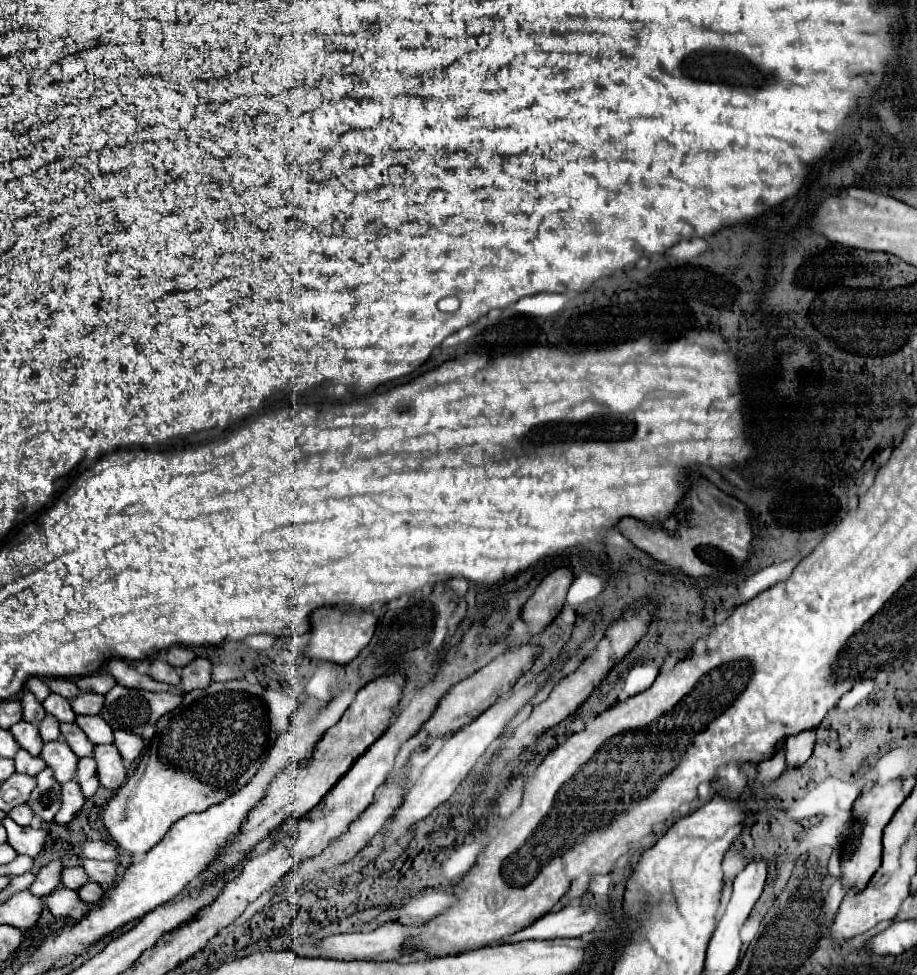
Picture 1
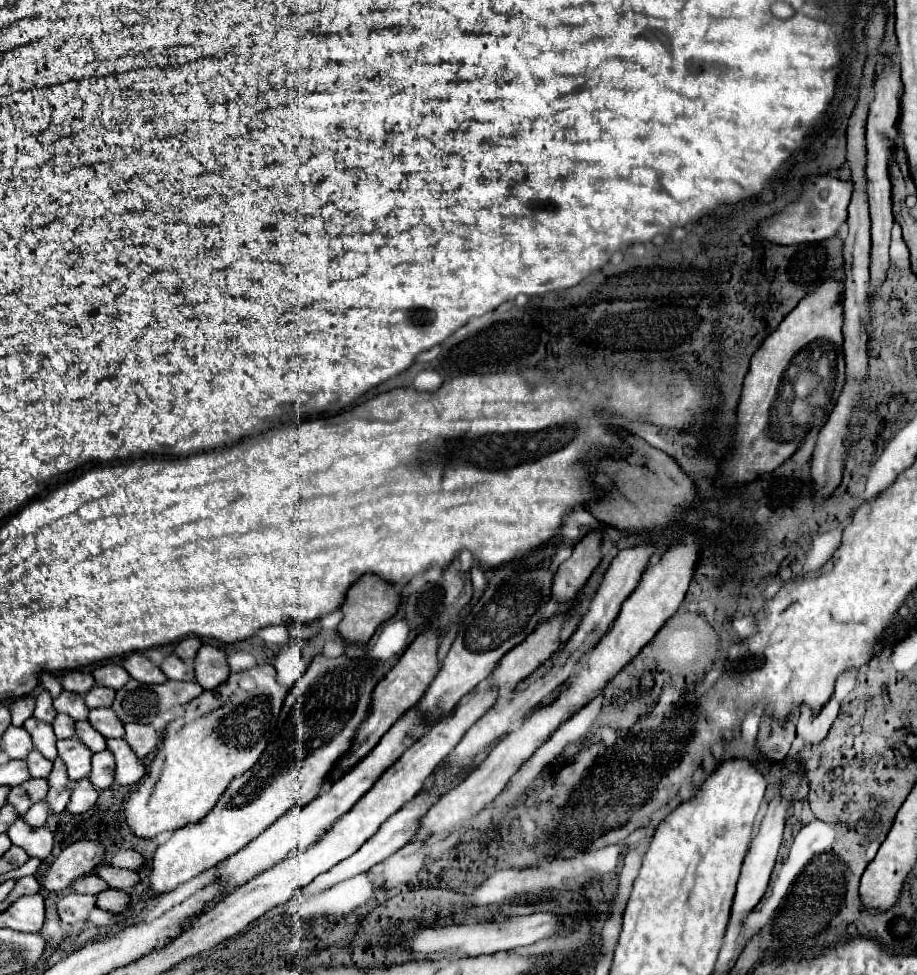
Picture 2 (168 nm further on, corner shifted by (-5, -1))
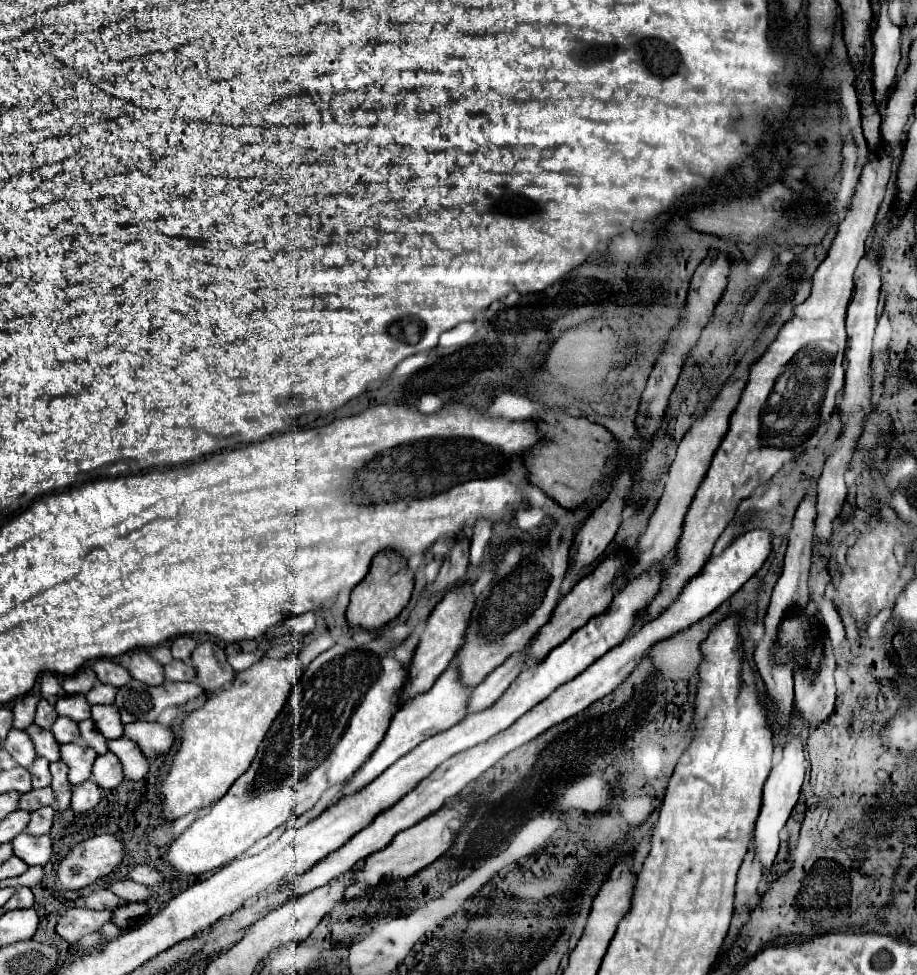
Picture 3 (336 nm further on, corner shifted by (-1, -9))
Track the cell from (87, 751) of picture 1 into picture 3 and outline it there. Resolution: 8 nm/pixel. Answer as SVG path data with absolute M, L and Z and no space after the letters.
M85 719L83 723L79 723L79 729L81 729L83 741L85 741L89 747L93 747L99 755L103 755L103 753L109 751L109 749L107 749L107 739L95 729L93 719Z

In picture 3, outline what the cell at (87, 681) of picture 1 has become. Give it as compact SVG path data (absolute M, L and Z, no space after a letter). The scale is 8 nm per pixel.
M97 659L93 665L93 671L97 673L97 679L101 683L109 683L115 687L123 687L131 679L129 671L119 663L113 663L111 659Z

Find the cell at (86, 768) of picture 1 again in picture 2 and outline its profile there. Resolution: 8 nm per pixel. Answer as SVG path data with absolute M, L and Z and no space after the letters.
M101 751L93 755L93 769L89 773L89 779L93 783L93 787L97 791L107 789L113 783L113 775L115 775L115 761L111 751Z

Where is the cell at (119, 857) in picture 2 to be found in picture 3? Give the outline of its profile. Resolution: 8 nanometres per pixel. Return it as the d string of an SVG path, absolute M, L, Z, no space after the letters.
M137 865L133 871L129 871L127 877L137 883L143 883L147 887L155 887L155 885L163 883L163 875L157 869L151 869L147 865Z

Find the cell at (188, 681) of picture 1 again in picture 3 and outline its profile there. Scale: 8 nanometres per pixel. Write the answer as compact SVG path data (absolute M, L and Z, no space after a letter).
M203 641L195 647L191 655L191 665L195 667L205 691L217 693L235 677L233 667L227 663L225 651L211 641Z

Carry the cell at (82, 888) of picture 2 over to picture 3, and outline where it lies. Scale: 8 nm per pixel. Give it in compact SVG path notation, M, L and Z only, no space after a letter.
M103 889L103 891L95 891L87 897L85 905L89 909L95 909L95 911L101 911L101 909L109 909L109 911L115 911L115 907L121 907L125 901L119 899L115 893L111 893L109 889Z

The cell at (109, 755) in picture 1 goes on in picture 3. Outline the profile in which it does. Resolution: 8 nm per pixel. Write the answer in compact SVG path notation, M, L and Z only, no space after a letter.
M123 735L119 739L109 741L109 751L113 751L121 759L125 779L139 781L139 779L143 779L147 775L149 761L147 761L147 757L143 757L143 753L139 751L135 741L131 741L131 739L127 739Z

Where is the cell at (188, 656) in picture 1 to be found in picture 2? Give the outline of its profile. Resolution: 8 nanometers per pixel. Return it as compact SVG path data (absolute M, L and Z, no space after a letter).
M187 637L175 645L175 655L179 655L179 659L183 659L183 661L191 661L191 659L195 659L199 647L201 647L201 641L197 637Z

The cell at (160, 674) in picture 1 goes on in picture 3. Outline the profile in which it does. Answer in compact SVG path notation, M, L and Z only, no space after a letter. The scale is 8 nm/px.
M171 661L165 665L165 679L167 681L193 681L195 669L185 661Z

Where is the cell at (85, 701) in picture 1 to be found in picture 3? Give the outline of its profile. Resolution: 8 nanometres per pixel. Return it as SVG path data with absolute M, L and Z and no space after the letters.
M95 685L89 693L87 693L87 701L91 705L111 705L115 701L117 689L111 685Z

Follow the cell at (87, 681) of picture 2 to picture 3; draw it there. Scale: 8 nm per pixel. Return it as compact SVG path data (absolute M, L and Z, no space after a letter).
M83 669L71 677L67 677L63 681L63 689L69 693L69 695L75 695L75 693L87 693L93 685L97 683L97 677L93 673L93 669Z

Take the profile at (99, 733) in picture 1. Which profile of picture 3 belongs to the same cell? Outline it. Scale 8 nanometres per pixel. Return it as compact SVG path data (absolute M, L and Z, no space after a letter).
M113 705L93 707L91 719L107 739L119 739L119 735L123 735L123 723L119 719L119 711L115 711Z

